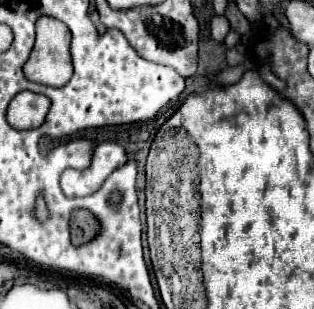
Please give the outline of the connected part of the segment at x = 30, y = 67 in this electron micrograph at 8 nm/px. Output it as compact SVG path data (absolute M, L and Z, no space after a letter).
M41 17L37 21L35 45L23 67L25 77L43 85L63 87L73 75L69 43L71 31L63 23Z

